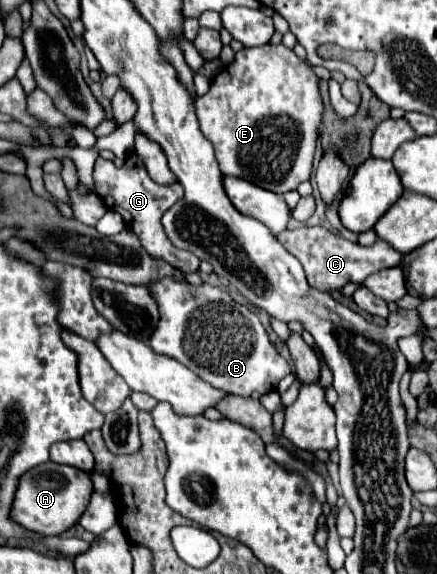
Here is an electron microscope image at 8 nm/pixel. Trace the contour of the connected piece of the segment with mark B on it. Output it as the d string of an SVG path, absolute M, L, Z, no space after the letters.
M163 277L163 281L153 281L147 289L159 305L159 325L149 337L149 347L187 365L215 389L243 397L251 393L263 395L273 391L291 373L287 359L269 341L259 317L237 303L223 287L211 283L191 285L187 281L175 281L175 277Z

